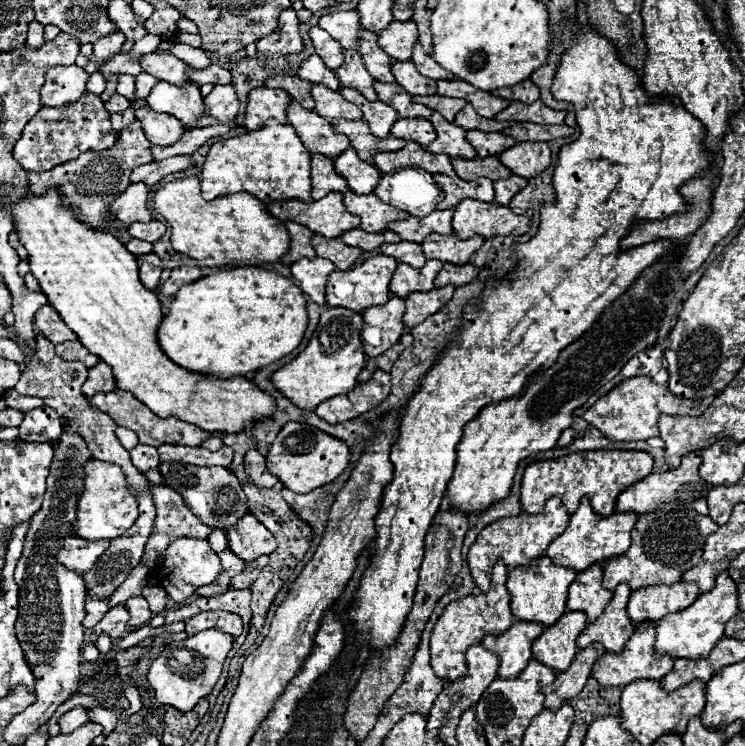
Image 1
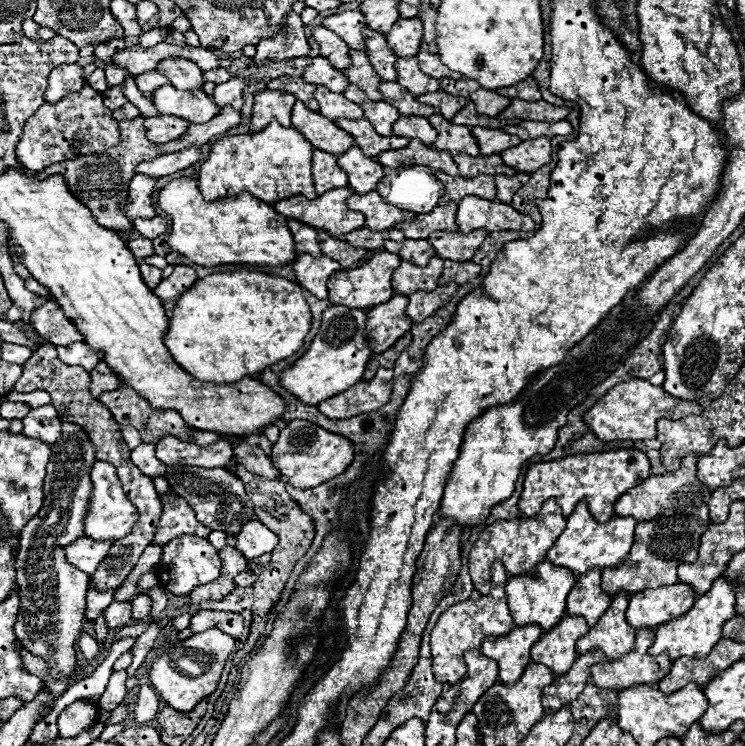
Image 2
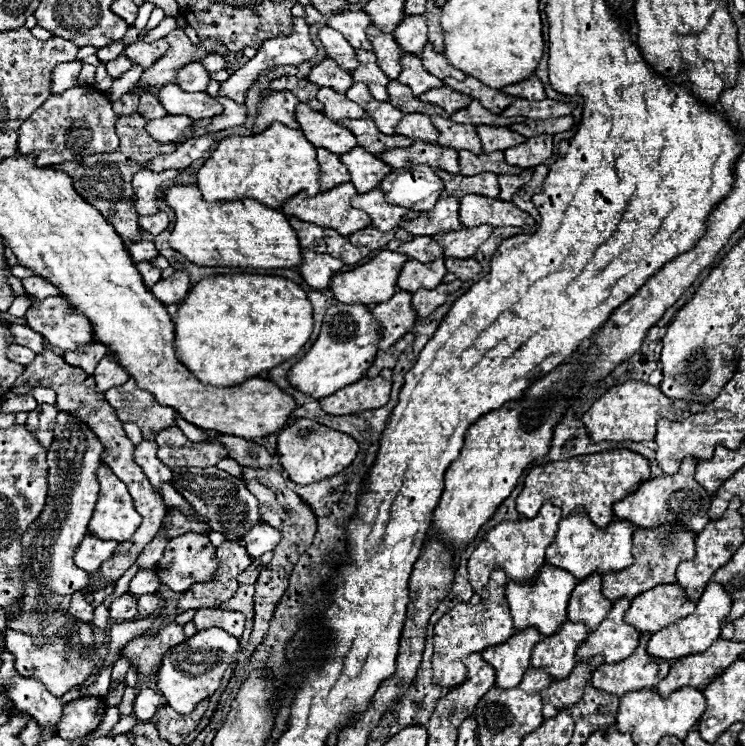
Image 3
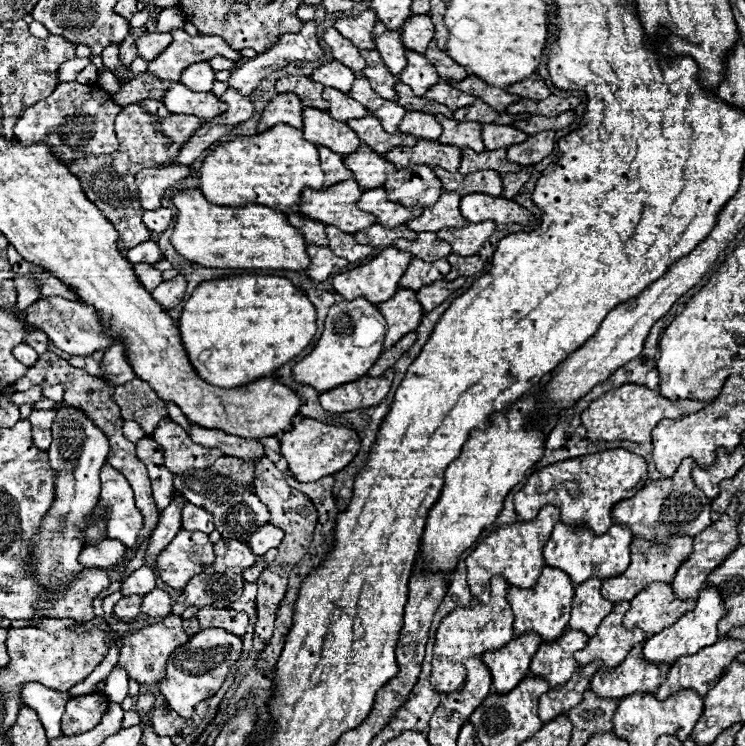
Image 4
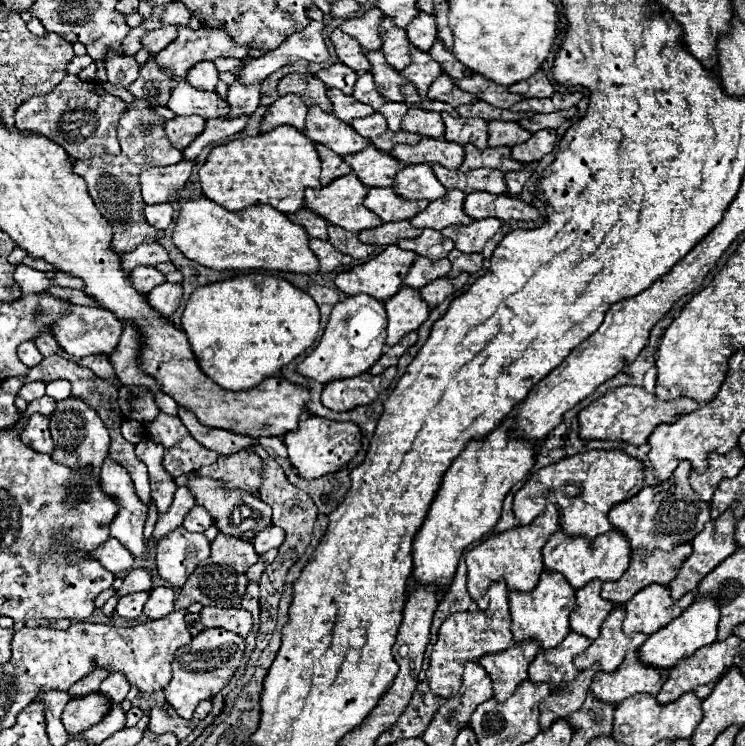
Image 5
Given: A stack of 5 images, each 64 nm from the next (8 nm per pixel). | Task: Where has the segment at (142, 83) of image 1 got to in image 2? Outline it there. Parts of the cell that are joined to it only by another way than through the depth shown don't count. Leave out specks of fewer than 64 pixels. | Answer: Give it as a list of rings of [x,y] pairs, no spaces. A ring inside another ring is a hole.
[[[156,70],[144,72],[144,74],[136,76],[136,84],[138,84],[138,88],[140,88],[142,94],[150,94],[150,92],[154,92],[160,84],[168,84],[168,82],[170,82],[170,80],[164,78],[164,76],[162,76],[160,72],[156,72]]]

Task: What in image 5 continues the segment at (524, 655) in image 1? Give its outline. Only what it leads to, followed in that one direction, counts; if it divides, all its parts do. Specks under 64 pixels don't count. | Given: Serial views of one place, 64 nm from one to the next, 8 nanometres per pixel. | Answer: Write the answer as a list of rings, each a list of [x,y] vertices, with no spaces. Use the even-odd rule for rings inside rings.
[[[524,640],[520,644],[512,644],[504,652],[488,654],[478,660],[494,684],[494,698],[498,702],[504,702],[512,696],[518,684],[528,680],[528,666],[536,658],[538,650],[540,642],[536,644],[536,640]]]

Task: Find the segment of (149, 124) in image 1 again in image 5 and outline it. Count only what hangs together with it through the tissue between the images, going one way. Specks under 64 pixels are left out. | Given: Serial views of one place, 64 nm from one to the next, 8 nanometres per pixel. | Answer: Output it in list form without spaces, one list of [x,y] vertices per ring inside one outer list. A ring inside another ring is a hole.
[[[176,116],[174,120],[166,120],[166,136],[170,142],[178,148],[184,150],[204,128],[206,120],[200,116]]]

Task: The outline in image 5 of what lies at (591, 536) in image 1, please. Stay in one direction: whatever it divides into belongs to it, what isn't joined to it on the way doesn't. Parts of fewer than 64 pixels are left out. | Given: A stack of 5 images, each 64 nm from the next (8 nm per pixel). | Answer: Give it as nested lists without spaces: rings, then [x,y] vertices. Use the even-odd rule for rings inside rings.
[[[558,530],[558,532],[554,532],[554,536],[550,536],[546,546],[542,548],[542,556],[544,556],[546,570],[560,572],[568,578],[568,582],[574,588],[582,588],[584,584],[588,584],[594,578],[598,578],[602,582],[618,580],[628,570],[630,544],[628,544],[628,538],[620,530],[610,530],[606,534],[596,536],[594,540],[588,540],[584,536],[568,536],[562,530]]]

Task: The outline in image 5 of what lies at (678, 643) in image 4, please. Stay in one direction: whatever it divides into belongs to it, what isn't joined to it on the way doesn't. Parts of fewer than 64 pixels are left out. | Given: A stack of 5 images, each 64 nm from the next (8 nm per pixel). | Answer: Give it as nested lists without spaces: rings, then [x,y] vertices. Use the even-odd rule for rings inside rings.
[[[708,594],[698,596],[696,602],[682,616],[672,620],[666,628],[648,636],[648,640],[640,646],[640,660],[644,664],[652,664],[656,668],[666,668],[666,670],[674,668],[678,660],[694,656],[696,650],[700,650],[702,646],[708,646],[708,644],[716,642],[718,618],[720,618],[720,608],[718,608],[716,600]]]

